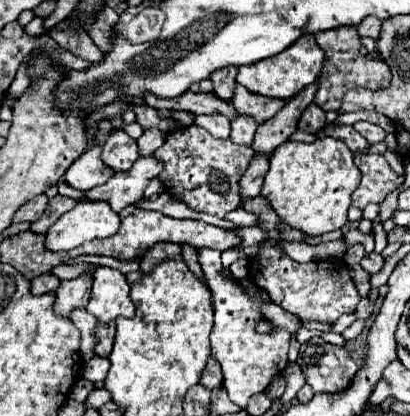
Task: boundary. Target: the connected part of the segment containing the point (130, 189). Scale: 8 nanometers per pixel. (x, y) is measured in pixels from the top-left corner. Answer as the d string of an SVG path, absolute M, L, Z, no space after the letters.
M154 156L138 158L132 170L128 170L126 174L114 174L106 184L88 190L86 200L108 202L114 212L120 212L122 208L136 204L142 198L144 188L154 176L160 174L160 170L162 166Z

